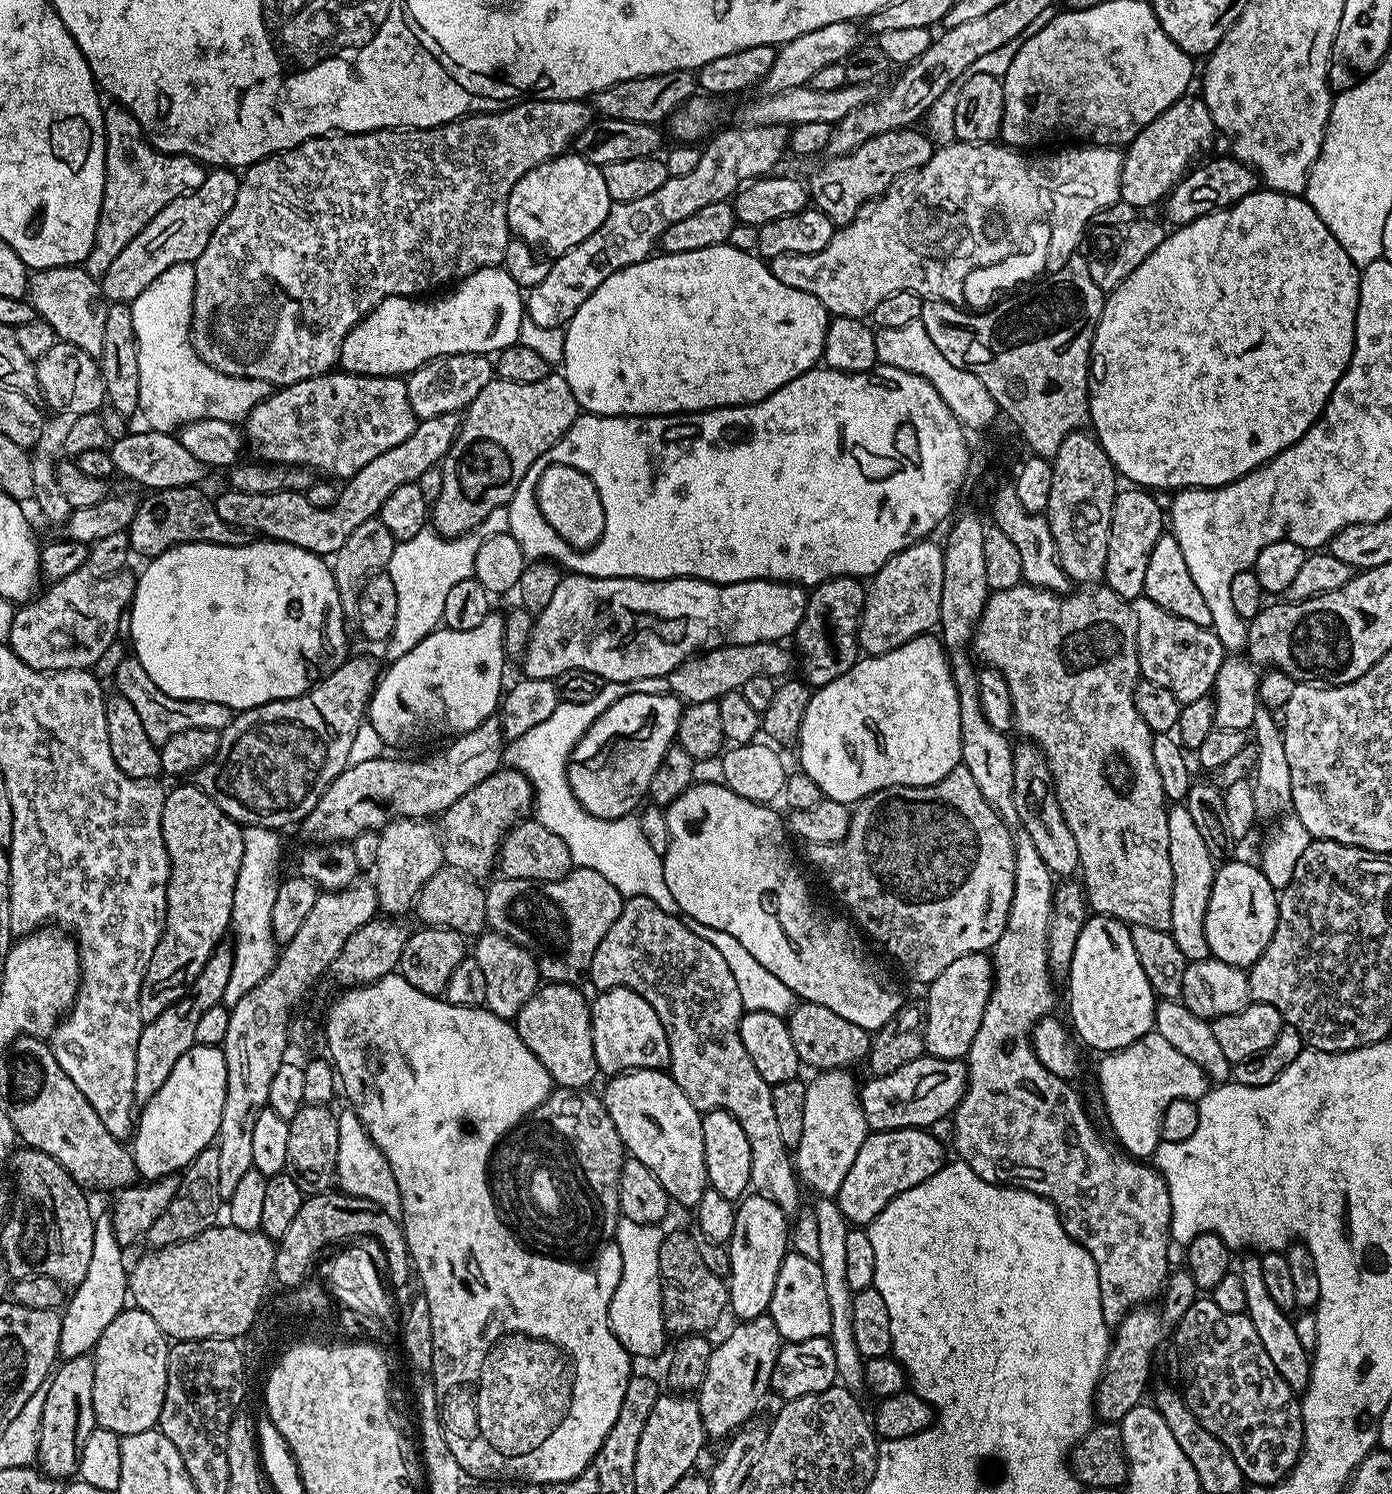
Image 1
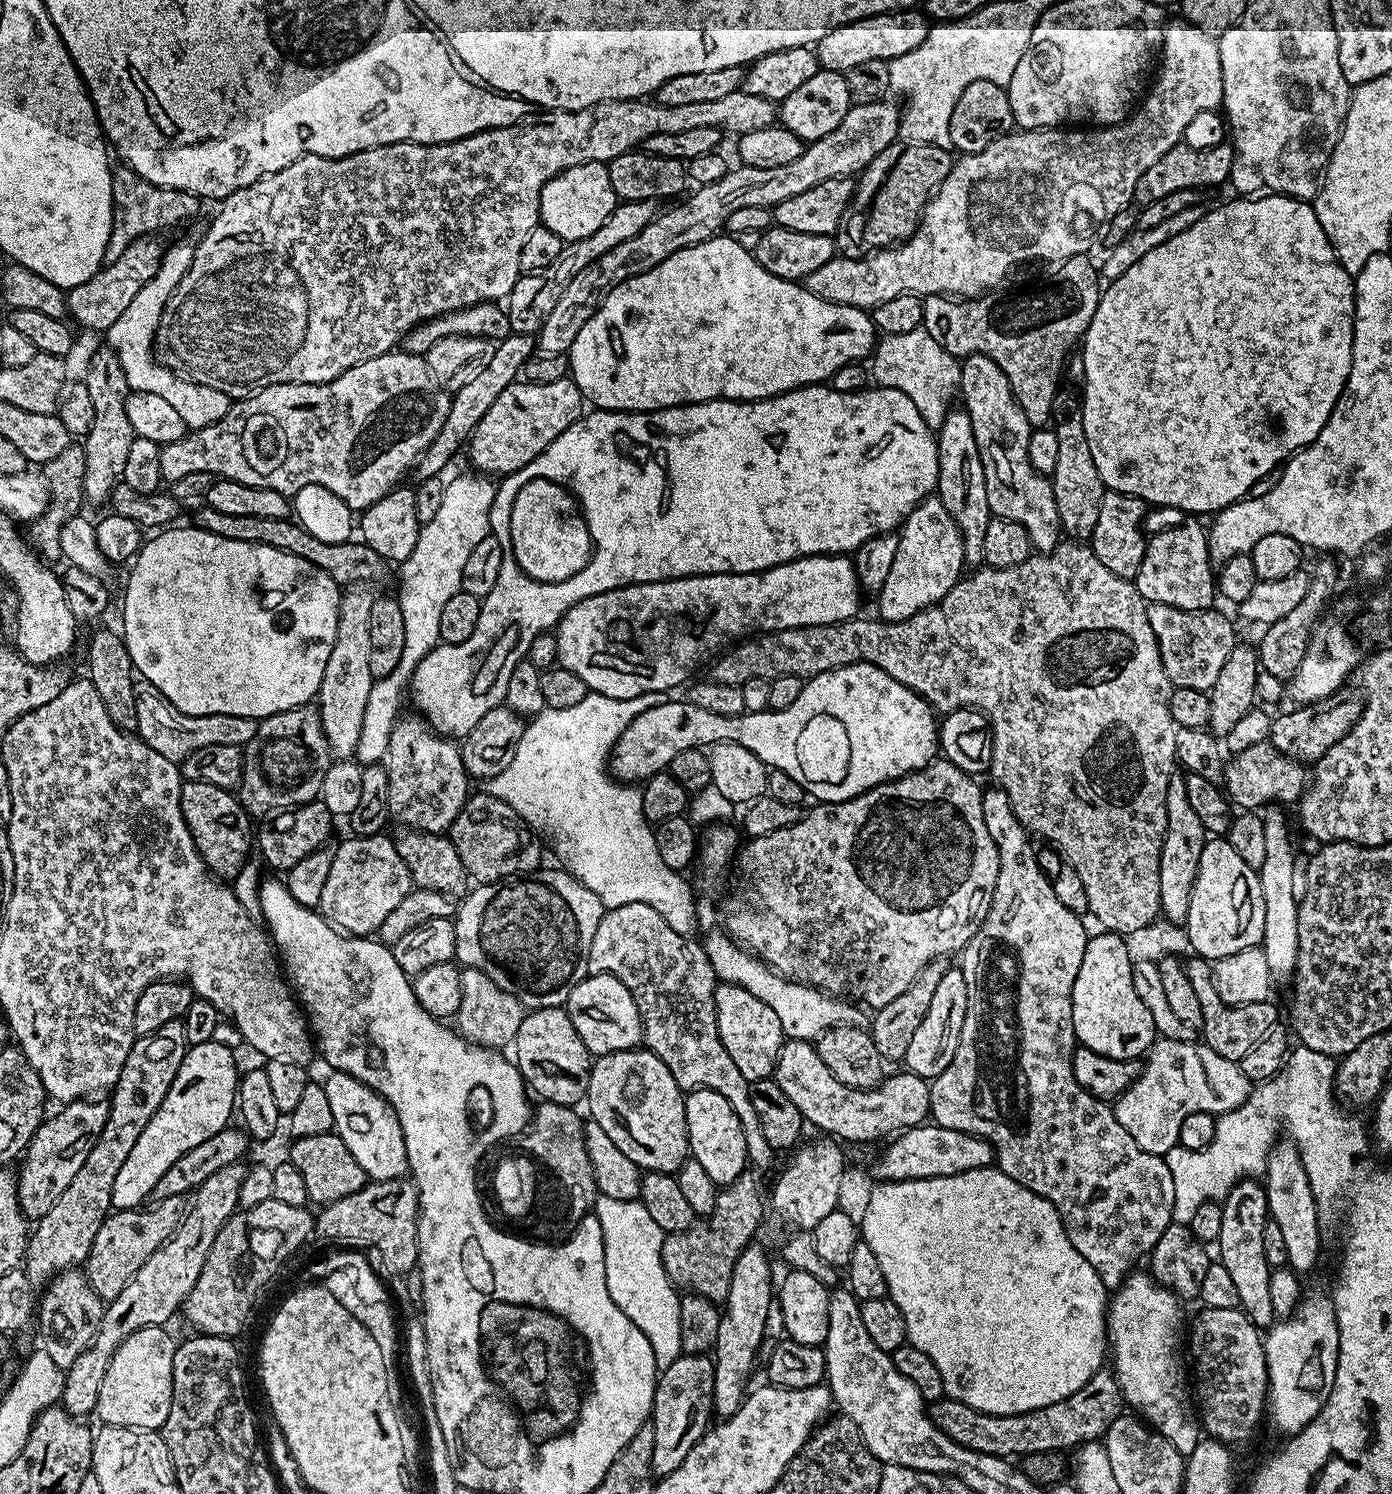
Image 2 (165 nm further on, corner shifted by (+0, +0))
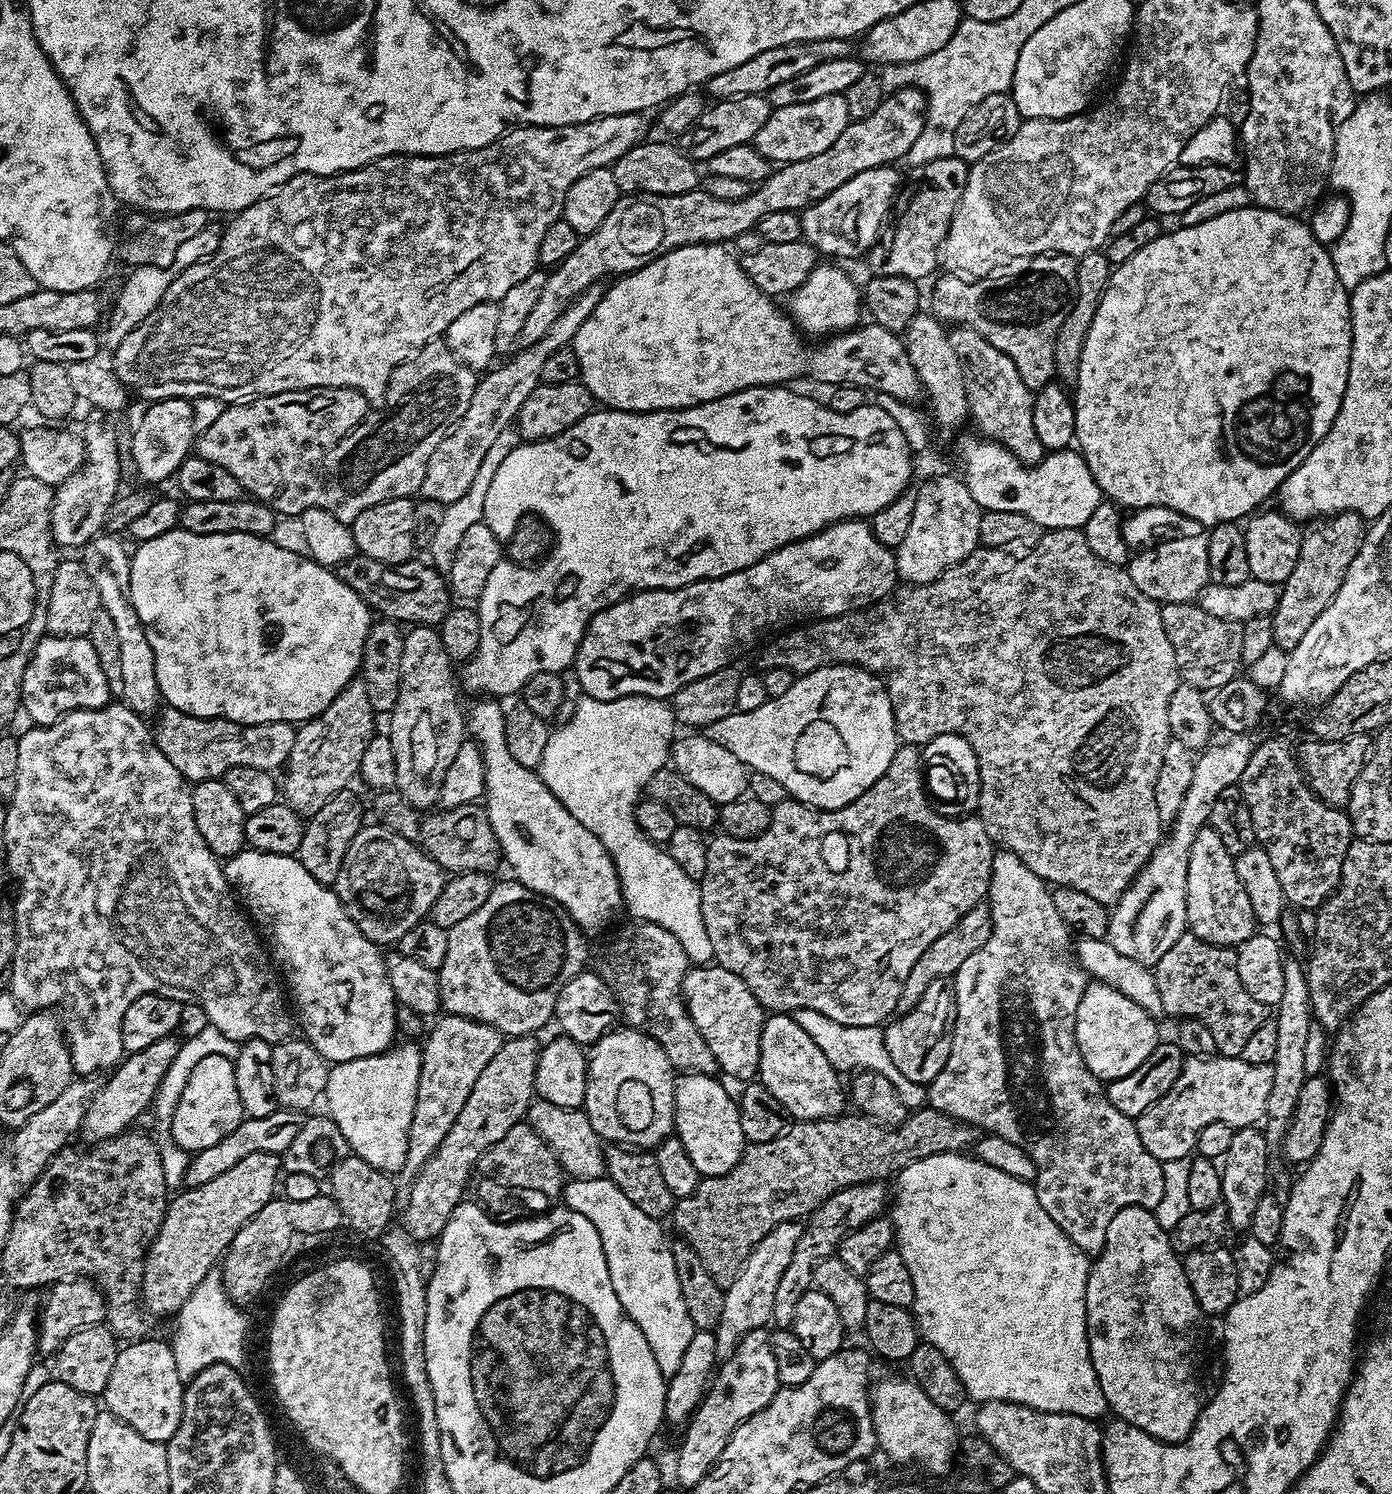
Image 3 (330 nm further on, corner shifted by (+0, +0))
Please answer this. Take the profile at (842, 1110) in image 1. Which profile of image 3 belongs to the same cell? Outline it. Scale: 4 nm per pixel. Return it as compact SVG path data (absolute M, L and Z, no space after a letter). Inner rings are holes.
M796 1222L776 1224L774 1230L770 1230L770 1234L766 1234L762 1242L758 1242L758 1246L754 1246L754 1250L740 1267L740 1273L724 1293L722 1322L718 1322L714 1330L717 1361L722 1362L730 1358L738 1342L742 1342L742 1338L750 1334L750 1330L758 1330L771 1321L774 1310L774 1290L778 1290L778 1282L782 1282L782 1274L786 1271L786 1266L790 1266L790 1258L794 1258L794 1250L798 1246L801 1231L801 1225Z

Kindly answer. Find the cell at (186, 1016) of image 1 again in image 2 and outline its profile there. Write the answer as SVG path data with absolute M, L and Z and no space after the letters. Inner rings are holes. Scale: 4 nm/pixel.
M183 1019L171 1020L166 1022L166 1026L158 1026L158 1030L149 1036L136 1036L133 1039L126 1066L122 1066L122 1074L111 1093L113 1096L108 1104L106 1126L102 1126L102 1134L94 1150L90 1150L82 1170L74 1174L74 1182L66 1186L62 1198L50 1206L50 1214L35 1221L31 1229L22 1267L26 1278L30 1278L37 1290L47 1286L65 1268L80 1268L87 1261L98 1229L108 1213L113 1211L114 1178L118 1178L118 1170L122 1170L138 1138L142 1138L146 1122L150 1122L150 1118L154 1118L162 1106L189 1047Z

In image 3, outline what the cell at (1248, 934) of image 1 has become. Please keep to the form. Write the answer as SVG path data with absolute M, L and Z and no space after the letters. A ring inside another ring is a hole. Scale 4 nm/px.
M1205 826L1198 838L1194 838L1194 846L1190 846L1186 910L1188 928L1207 944L1239 946L1249 940L1258 928L1254 910L1250 907L1250 897L1246 895L1246 886L1242 886L1236 873L1235 859L1226 846L1222 846L1222 838L1214 834L1211 826Z

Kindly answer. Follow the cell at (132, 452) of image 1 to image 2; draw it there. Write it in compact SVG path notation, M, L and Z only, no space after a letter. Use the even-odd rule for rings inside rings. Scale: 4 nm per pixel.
M393 350L362 362L325 384L275 384L269 388L263 388L260 392L254 392L250 396L237 399L232 407L228 409L228 413L218 422L214 422L205 428L189 431L180 440L163 445L160 449L162 474L165 481L171 482L185 477L186 474L209 471L210 474L217 477L242 482L246 486L262 486L266 490L278 490L287 497L291 497L298 490L302 490L302 486L326 486L326 490L338 494L338 498L342 498L342 502L346 502L346 506L350 506L353 513L359 514L374 502L378 502L378 498L382 498L397 487L403 481L400 479L407 472L409 475L415 469L416 461L420 459L420 455L427 450L430 442L434 442L438 430L442 430L442 426L450 414L451 405L452 396L445 392L439 382L432 377L423 355L403 350Z

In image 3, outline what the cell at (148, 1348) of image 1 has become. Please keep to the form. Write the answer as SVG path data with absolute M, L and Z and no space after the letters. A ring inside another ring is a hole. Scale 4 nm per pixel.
M152 1339L133 1340L117 1351L102 1404L119 1420L138 1430L142 1438L164 1444L174 1434L174 1430L178 1430L184 1405L185 1381L178 1378L178 1366L174 1366L171 1343L167 1339Z

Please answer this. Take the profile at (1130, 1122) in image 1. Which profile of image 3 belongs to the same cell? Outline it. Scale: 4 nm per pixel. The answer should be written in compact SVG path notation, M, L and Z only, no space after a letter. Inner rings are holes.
M1219 1054L1188 1056L1178 1082L1154 1106L1135 1117L1138 1138L1161 1162L1191 1157L1202 1126L1210 1126L1210 1122L1226 1122L1234 1130L1259 1125L1265 1119L1273 1081L1272 1064L1251 1064L1238 1056Z

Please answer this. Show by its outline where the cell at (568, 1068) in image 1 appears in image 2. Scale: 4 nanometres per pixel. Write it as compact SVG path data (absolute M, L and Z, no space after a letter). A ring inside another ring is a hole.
M533 1008L525 1015L514 1041L514 1063L520 1069L525 1085L550 1104L576 1106L588 1095L588 1076L592 1072L594 1057L586 1050L574 1022L567 1011L558 1008Z

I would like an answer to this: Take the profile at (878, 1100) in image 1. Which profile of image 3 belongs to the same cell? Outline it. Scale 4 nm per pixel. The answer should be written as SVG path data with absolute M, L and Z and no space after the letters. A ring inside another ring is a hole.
M772 1014L765 1019L760 1043L758 1080L766 1086L766 1090L770 1090L770 1094L774 1094L774 1098L778 1098L778 1102L782 1102L782 1106L786 1106L789 1117L797 1121L829 1120L831 1116L841 1115L845 1111L846 1088L845 1085L844 1088L840 1085L836 1076L839 1076L837 1068L828 1061L826 1054L822 1054L822 1050L818 1050L818 1045L810 1038L810 1034L806 1034L806 1030L798 1026L795 1015Z

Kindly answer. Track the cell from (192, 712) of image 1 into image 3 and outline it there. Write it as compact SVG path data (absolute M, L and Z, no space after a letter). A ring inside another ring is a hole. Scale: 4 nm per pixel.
M165 707L155 720L156 745L166 758L170 758L174 770L181 772L189 782L221 779L234 770L234 766L254 766L254 770L267 772L283 769L296 741L296 728L286 722L239 724L233 720L207 720L169 707Z

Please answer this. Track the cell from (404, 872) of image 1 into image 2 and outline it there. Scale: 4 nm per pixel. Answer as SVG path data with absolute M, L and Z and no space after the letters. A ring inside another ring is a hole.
M401 715L397 719L394 730L390 734L390 746L386 757L386 767L390 778L388 791L388 815L408 830L417 832L447 833L452 823L458 818L462 806L467 802L470 789L470 777L460 757L461 749L456 748L449 737L439 733L429 726L419 715Z

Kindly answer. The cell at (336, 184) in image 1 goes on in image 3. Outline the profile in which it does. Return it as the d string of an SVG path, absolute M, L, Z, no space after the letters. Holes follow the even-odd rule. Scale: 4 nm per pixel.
M631 112L630 114L603 116L597 120L582 122L581 124L571 124L570 126L554 126L553 128L516 126L497 138L492 144L487 144L481 148L472 148L469 152L451 152L448 156L383 156L381 160L375 160L373 164L356 168L353 172L338 172L334 176L312 176L308 172L302 172L299 176L287 180L275 192L264 196L258 202L254 202L249 208L244 208L241 212L235 213L229 219L232 221L229 222L228 229L223 229L217 252L206 260L198 260L196 264L189 266L184 272L177 274L177 277L171 282L169 289L166 290L165 296L161 298L158 307L137 328L130 330L130 334L126 334L126 338L122 338L120 345L114 349L114 356L116 356L114 371L116 376L121 380L129 393L135 394L137 392L144 399L144 402L168 400L171 396L179 396L181 398L209 396L210 398L218 398L225 402L247 402L255 400L258 396L277 396L283 392L306 392L314 388L354 388L368 399L368 403L373 408L378 409L384 405L388 394L388 383L392 377L392 372L397 366L404 363L405 360L412 359L430 341L441 339L445 330L450 326L450 322L454 322L454 318L458 318L458 314L462 314L465 310L470 310L470 306L499 302L506 294L506 290L510 290L510 286L518 286L518 282L522 282L522 278L526 278L532 272L537 271L540 264L538 246L542 246L542 237L546 235L546 230L550 230L550 226L554 226L554 222L561 219L564 211L564 203L566 202L566 194L570 190L570 186L574 186L574 182L578 182L578 178L582 178L582 174L586 174L590 170L609 167L618 158L622 158L622 154L626 154L626 150L645 143L649 139L648 118L645 113Z

